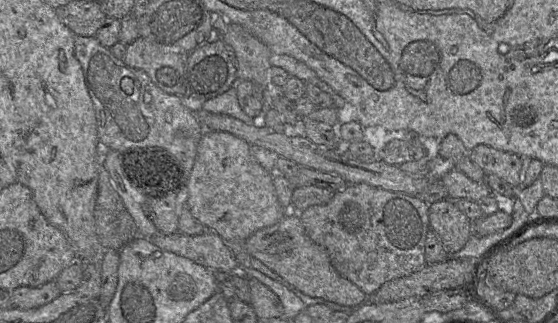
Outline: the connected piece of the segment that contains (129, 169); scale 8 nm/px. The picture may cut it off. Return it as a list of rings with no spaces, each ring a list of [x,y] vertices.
[[[136,147],[120,153],[120,165],[131,184],[146,197],[163,197],[184,190],[185,172],[160,147]]]

